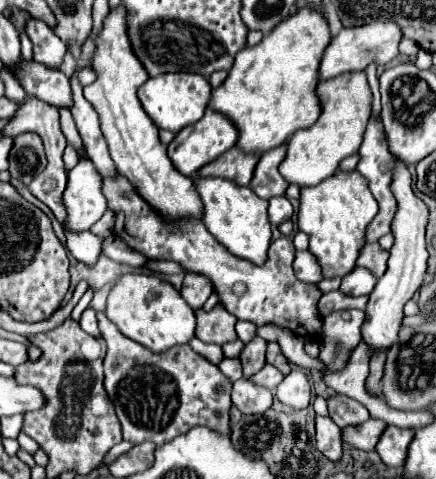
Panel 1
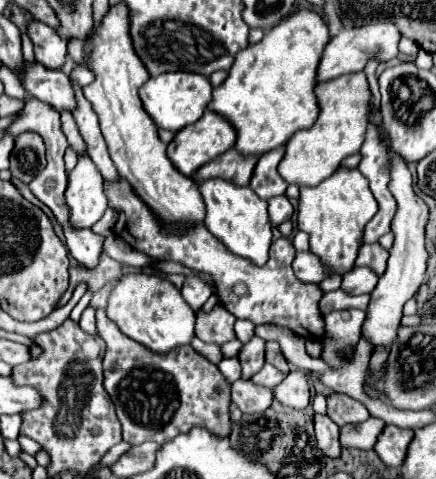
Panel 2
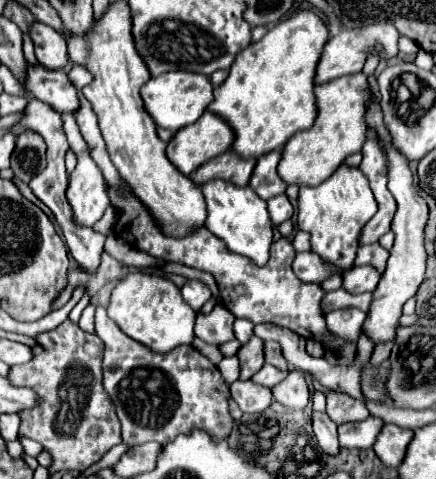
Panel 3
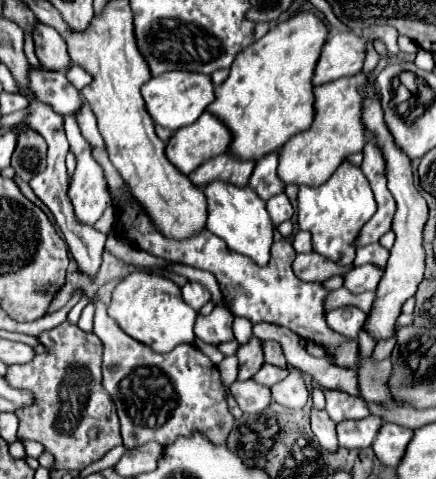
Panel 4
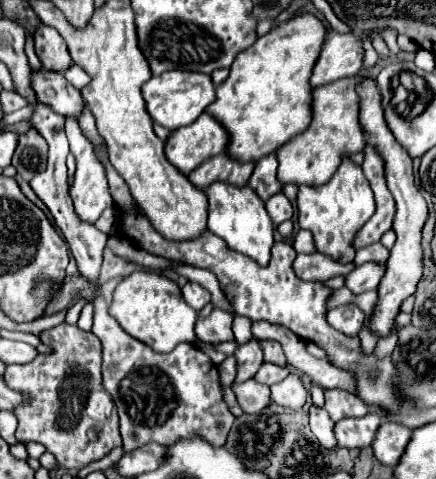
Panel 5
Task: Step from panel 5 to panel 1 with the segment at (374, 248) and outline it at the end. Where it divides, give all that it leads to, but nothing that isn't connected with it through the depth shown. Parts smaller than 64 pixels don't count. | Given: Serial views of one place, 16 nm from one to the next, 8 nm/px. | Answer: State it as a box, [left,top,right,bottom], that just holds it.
[356,242,390,278]

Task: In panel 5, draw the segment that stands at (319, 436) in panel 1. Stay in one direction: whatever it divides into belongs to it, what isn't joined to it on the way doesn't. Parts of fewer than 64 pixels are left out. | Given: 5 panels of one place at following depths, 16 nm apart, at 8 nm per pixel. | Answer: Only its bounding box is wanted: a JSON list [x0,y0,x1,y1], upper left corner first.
[310,404,336,448]

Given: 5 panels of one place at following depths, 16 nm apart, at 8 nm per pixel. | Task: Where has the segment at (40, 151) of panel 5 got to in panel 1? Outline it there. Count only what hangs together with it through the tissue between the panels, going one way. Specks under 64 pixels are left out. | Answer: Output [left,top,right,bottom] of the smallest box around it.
[10,132,46,184]

